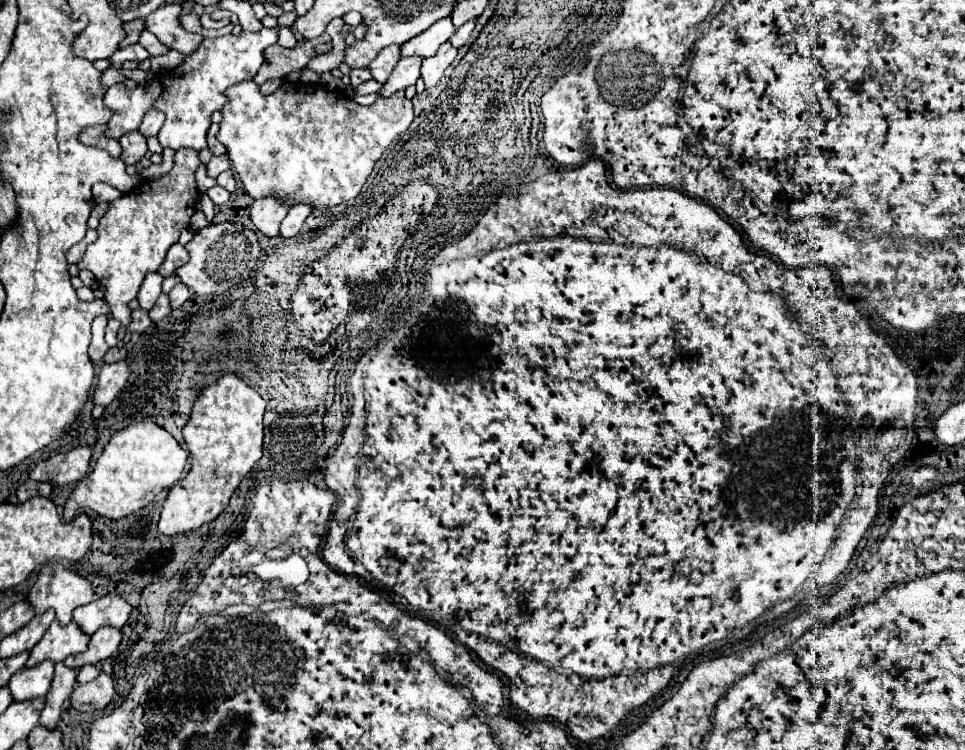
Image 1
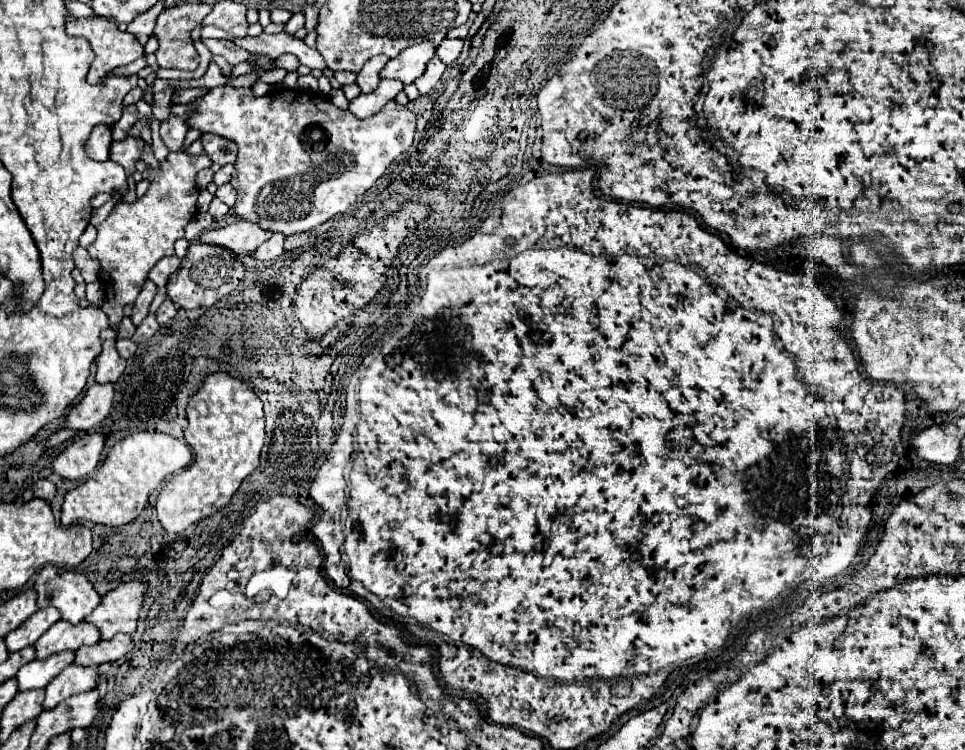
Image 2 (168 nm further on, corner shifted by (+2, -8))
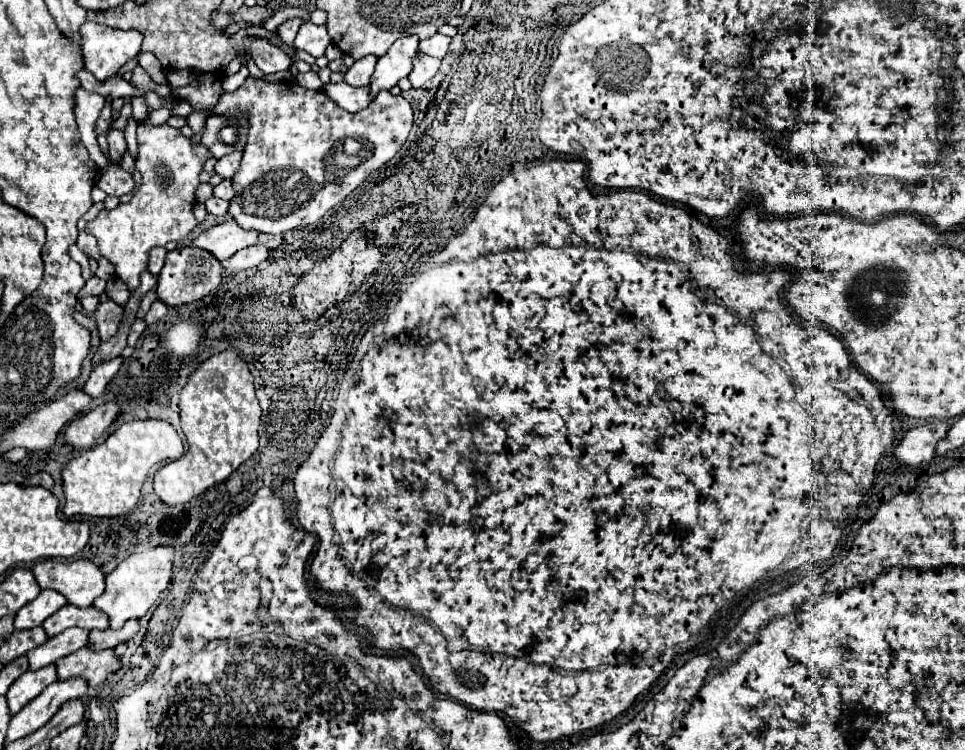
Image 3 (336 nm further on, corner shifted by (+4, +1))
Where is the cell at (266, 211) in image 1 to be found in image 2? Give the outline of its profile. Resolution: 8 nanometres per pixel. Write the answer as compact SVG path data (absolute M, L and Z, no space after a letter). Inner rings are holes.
M235 219L231 225L221 227L221 229L211 229L199 235L199 241L203 243L213 243L213 245L223 245L231 249L237 257L245 257L253 253L261 243L271 239L271 231L259 229L259 225L243 219Z

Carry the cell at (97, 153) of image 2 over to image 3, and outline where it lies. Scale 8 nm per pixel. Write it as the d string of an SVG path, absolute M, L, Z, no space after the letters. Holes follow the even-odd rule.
M77 88L75 118L77 118L77 126L81 130L81 140L83 140L85 148L89 150L91 160L97 164L97 170L107 166L107 160L105 160L105 156L97 144L97 138L95 138L95 122L97 122L97 116L99 116L103 104L105 104L105 98L101 94L85 92L83 88Z

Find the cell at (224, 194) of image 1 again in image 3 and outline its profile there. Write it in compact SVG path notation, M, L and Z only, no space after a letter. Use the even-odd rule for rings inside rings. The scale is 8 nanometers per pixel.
M209 198L207 202L205 202L205 206L207 206L207 212L209 214L213 214L213 216L225 216L227 214L227 210L229 210L229 202L225 202L225 200L221 200L221 198Z

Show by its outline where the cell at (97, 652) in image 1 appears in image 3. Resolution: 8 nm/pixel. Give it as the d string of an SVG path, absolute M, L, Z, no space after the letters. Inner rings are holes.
M133 618L133 620L127 620L123 628L119 630L93 630L89 634L89 648L91 650L105 650L105 648L115 648L117 644L121 642L127 642L131 636L135 636L135 632L139 630L139 620Z

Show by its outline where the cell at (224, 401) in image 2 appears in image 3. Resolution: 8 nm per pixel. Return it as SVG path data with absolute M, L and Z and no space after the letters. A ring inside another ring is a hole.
M223 350L205 360L187 380L179 394L181 428L187 436L187 452L159 468L153 476L155 494L169 506L185 504L207 488L223 482L259 446L261 406L255 396L253 376L247 364L233 352Z

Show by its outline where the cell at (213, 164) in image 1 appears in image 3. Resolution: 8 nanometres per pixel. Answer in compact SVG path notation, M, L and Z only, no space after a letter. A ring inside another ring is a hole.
M231 152L231 154L223 156L223 158L217 162L215 172L221 174L223 178L231 178L231 176L237 172L237 168L239 168L241 156L243 156L243 152Z

